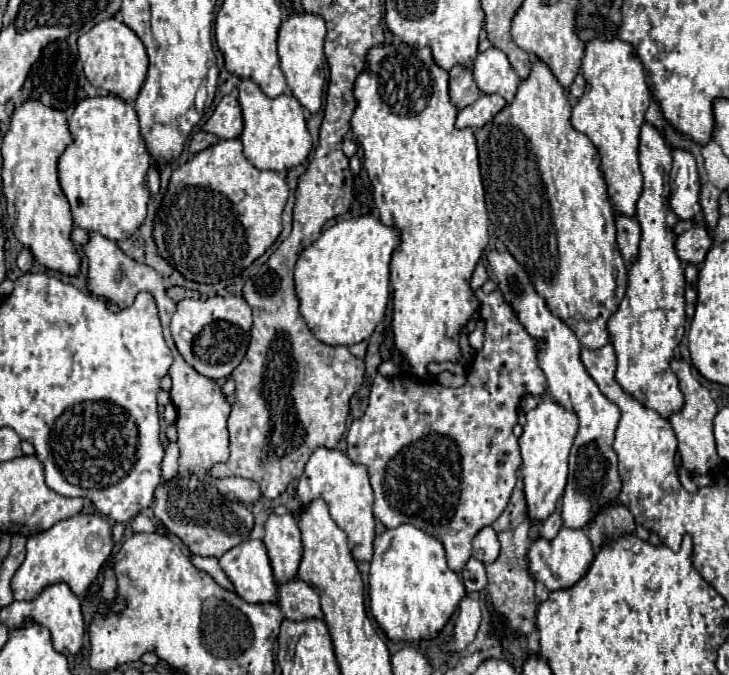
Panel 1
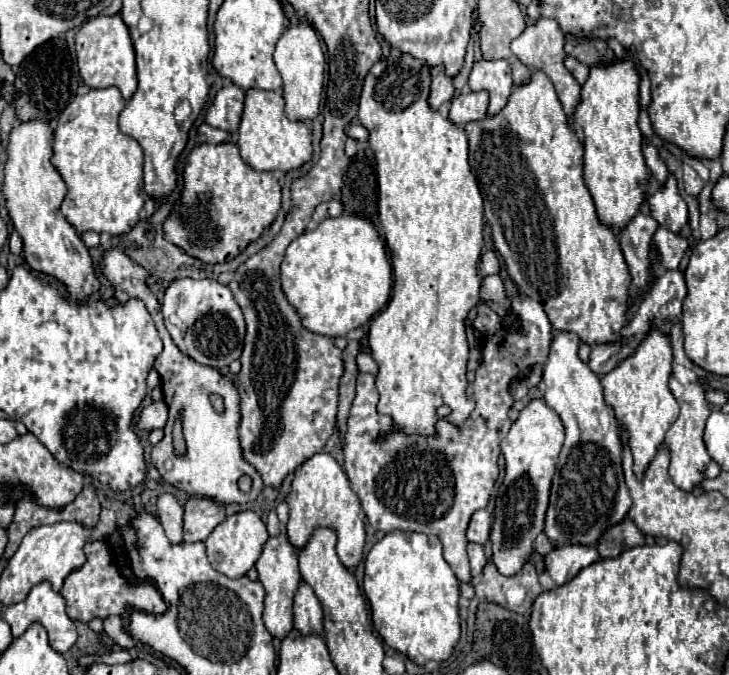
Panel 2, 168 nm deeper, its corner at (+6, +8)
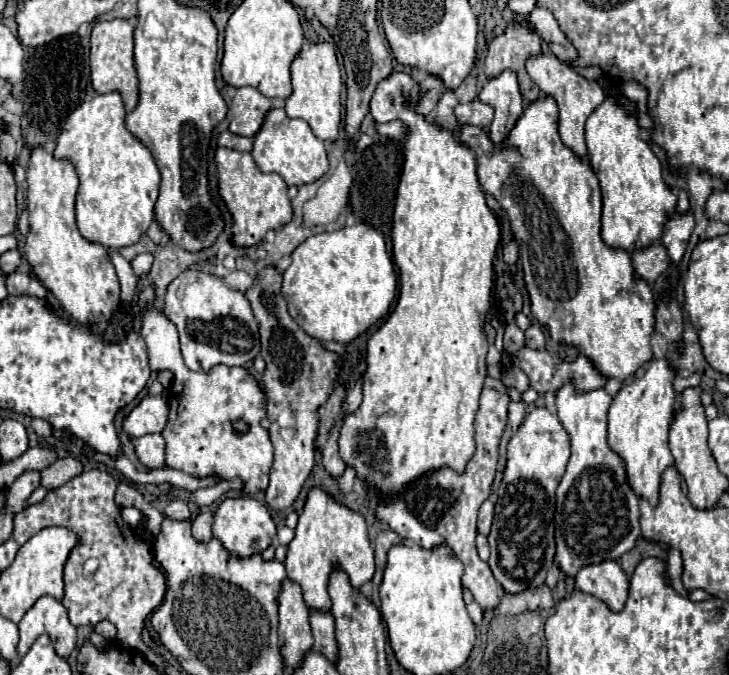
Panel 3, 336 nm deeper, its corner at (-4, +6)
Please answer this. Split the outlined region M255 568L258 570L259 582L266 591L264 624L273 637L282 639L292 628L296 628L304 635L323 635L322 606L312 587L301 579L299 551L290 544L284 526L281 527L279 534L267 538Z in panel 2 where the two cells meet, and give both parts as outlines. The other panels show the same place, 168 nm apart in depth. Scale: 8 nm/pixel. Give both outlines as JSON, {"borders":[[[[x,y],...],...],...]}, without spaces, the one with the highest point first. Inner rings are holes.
{"borders":[[[[284,526],[281,527],[279,534],[267,538],[255,568],[258,570],[259,582],[266,591],[264,624],[273,637],[282,639],[293,628],[293,599],[302,581],[299,572],[299,551],[290,544]]],[[[301,581],[293,599],[293,628],[304,635],[323,635],[323,610],[312,587]]]]}

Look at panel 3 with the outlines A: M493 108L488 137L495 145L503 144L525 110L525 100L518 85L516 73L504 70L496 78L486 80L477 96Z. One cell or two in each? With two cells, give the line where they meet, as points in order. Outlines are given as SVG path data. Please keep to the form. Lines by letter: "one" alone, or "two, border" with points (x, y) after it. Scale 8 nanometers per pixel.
A: one

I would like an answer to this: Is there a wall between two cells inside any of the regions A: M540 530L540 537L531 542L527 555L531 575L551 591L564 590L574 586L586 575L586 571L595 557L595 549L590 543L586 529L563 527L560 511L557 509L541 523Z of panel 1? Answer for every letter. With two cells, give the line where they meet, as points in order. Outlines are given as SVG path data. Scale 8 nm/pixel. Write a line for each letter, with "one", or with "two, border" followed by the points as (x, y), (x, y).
A: two, border (563, 527), (551, 539), (540, 537)

